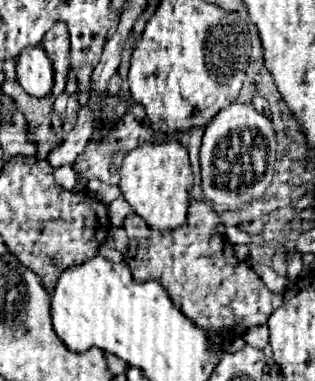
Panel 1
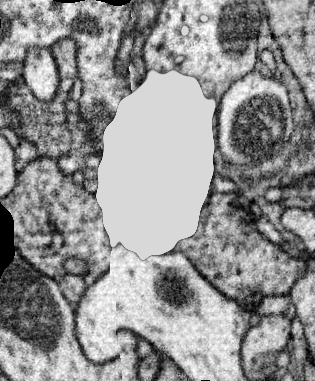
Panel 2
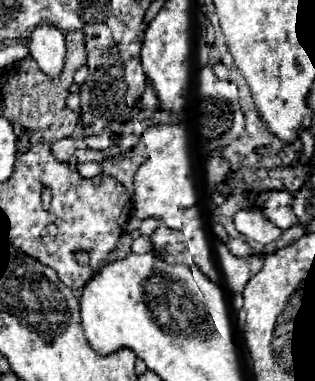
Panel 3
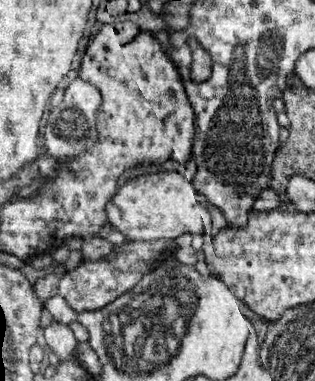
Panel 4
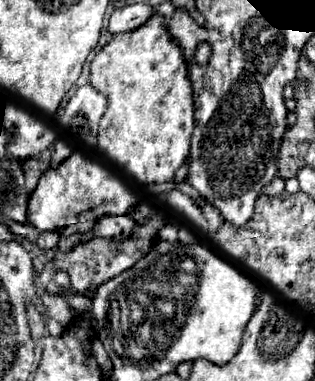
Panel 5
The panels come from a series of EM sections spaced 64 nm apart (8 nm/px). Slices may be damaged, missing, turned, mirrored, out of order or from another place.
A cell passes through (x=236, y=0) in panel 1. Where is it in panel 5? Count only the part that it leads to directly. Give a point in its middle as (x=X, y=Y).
(x=125, y=19)

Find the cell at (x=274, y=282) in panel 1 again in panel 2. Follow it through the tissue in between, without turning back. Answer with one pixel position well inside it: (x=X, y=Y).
(x=266, y=228)

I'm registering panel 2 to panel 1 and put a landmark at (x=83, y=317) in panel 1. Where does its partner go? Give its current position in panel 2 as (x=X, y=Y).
(x=103, y=321)

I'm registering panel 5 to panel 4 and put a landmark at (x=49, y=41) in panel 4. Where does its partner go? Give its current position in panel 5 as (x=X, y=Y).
(x=60, y=49)

